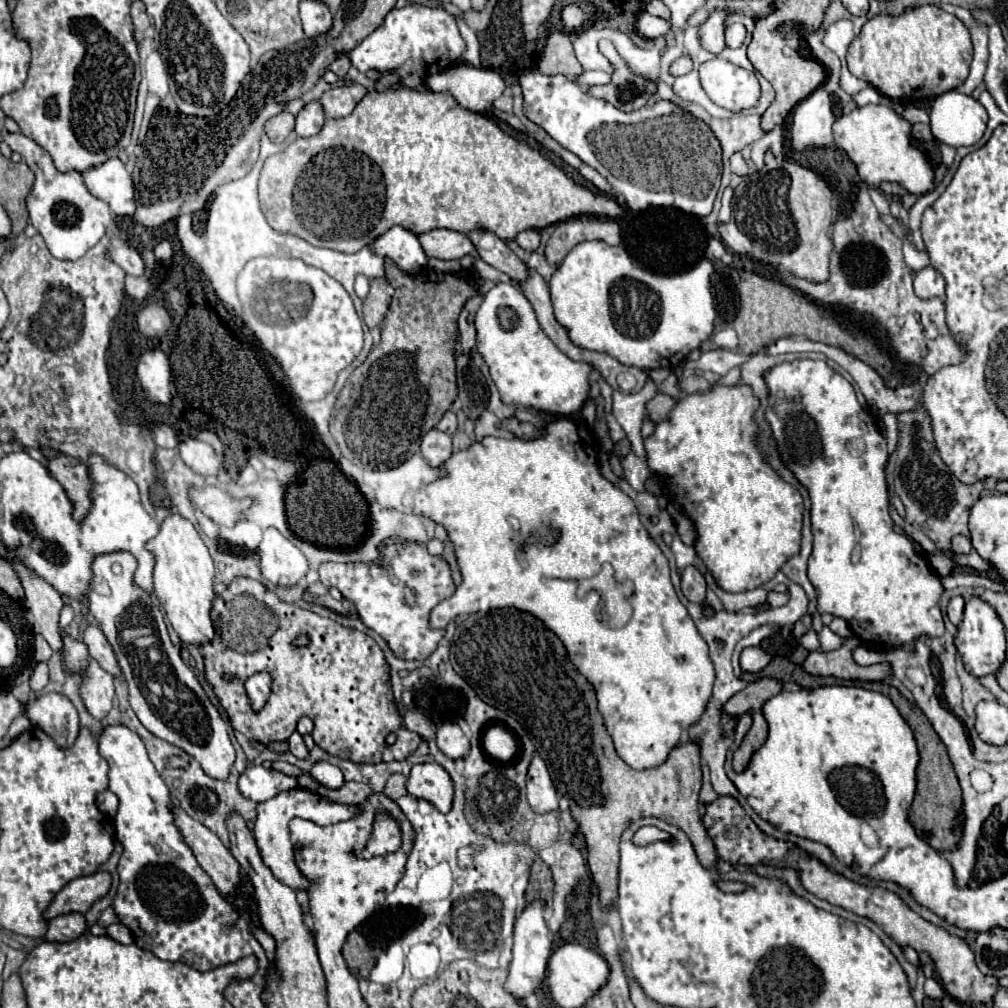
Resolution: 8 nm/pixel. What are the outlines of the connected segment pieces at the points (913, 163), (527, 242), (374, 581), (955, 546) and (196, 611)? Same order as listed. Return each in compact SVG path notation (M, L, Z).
M868 104L840 116L834 122L834 142L854 162L858 176L870 186L878 188L880 182L898 182L910 194L926 194L934 185L934 169L920 148L912 142L912 124L896 114L889 104Z
M524 230L524 232L520 232L520 234L514 238L514 242L516 242L520 248L532 252L532 250L536 250L538 244L540 244L540 234L538 234L536 230Z
M386 538L380 546L378 562L324 562L318 574L326 588L336 586L344 598L354 602L360 620L380 634L400 660L424 662L446 634L444 630L430 630L428 614L438 602L452 596L456 586L448 562L440 556L430 556L420 542Z
M956 536L956 538L952 538L952 550L956 554L970 554L972 552L970 536Z
M176 510L164 518L160 524L160 532L148 540L148 550L154 554L154 592L166 610L168 620L172 622L176 634L184 644L202 646L212 640L212 622L210 622L210 606L214 598L212 578L214 578L214 562L212 556L196 532L194 524L180 516Z

